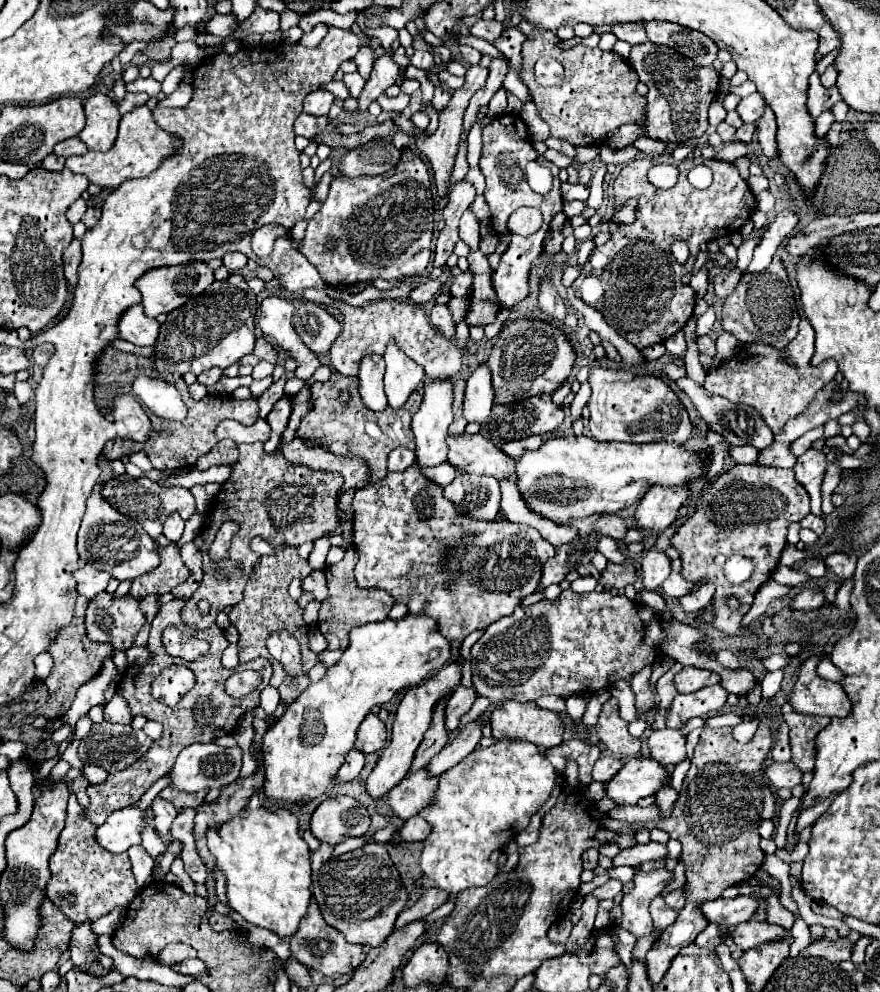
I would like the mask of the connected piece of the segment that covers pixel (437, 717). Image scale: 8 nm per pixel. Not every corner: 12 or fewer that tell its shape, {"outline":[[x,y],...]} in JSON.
{"outline":[[441,700],[409,772],[421,770],[447,744]]}

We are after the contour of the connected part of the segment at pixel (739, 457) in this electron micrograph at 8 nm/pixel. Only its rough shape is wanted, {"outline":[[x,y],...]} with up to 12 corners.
{"outline":[[753,446],[731,450],[731,458],[739,464],[755,464],[759,450]]}

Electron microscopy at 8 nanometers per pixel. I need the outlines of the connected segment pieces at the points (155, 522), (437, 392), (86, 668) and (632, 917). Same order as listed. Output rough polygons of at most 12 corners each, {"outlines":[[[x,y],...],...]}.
{"outlines":[[[113,476],[101,496],[153,538],[171,512],[195,514],[187,488]],[[453,384],[425,386],[411,430],[419,466],[447,460]],[[87,598],[49,648],[49,700],[35,712],[63,716],[77,688],[99,672],[113,646],[85,632]],[[637,870],[623,896],[621,926],[637,938],[651,932],[649,906],[671,872]]]}

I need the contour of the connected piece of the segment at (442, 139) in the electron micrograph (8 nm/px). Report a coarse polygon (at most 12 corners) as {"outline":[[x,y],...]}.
{"outline":[[469,66],[465,84],[439,112],[439,128],[419,142],[437,194],[447,198],[459,152],[463,112],[485,84],[487,68]]}

